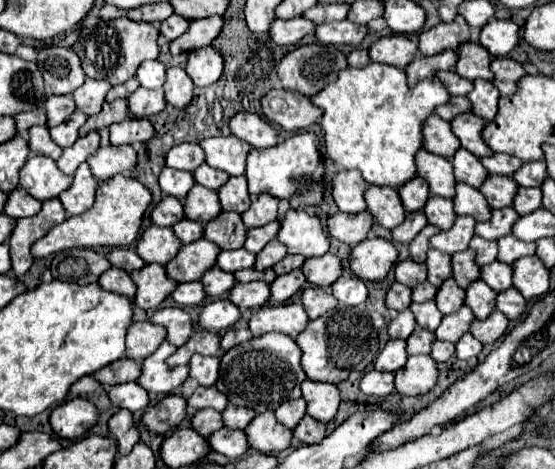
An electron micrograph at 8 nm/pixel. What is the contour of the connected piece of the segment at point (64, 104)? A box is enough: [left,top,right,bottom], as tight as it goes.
[45,96,75,126]

